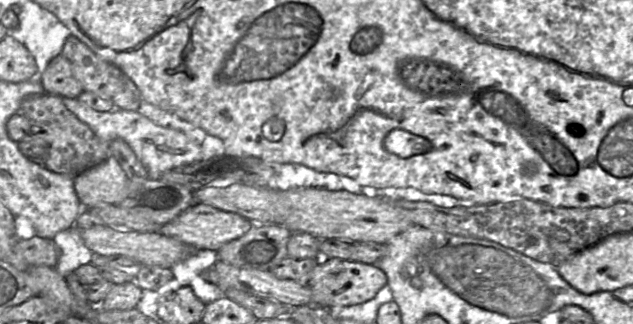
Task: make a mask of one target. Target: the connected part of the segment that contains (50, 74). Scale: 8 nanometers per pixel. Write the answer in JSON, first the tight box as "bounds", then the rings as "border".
{"bounds":[40,54,84,98],"border":[[[61,54],[49,62],[40,81],[45,93],[60,97],[77,98],[84,91],[73,76],[70,62]]]}

